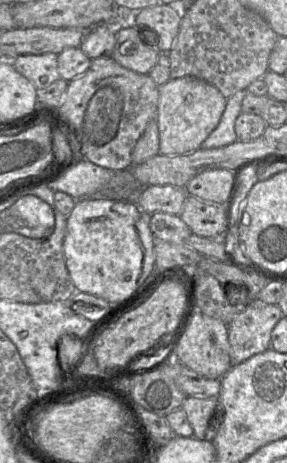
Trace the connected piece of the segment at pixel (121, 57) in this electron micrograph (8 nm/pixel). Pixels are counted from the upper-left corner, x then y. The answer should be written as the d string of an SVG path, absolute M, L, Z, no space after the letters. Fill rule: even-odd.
M115 27L115 35L111 57L124 68L148 74L156 65L159 53L142 42L136 27Z

